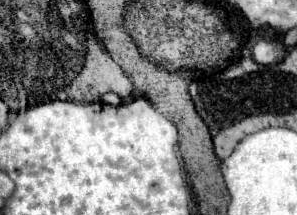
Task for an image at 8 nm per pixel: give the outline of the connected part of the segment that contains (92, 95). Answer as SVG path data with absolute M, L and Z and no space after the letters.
M89 34L85 36L85 64L81 64L81 72L73 76L73 84L63 86L63 100L75 102L97 102L105 92L115 92L119 98L131 96L131 80L99 40Z

